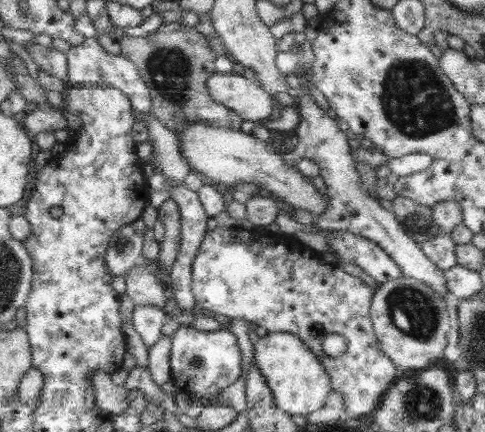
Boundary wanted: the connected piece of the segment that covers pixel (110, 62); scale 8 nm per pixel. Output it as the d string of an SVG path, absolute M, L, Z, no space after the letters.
M97 37L86 38L83 43L71 46L66 53L68 56L69 85L107 84L130 96L134 110L141 119L150 113L152 114L153 100L151 90L147 86L146 80L143 79L142 73L139 72L135 61L129 60L121 53L115 55L107 52L101 46L101 42Z

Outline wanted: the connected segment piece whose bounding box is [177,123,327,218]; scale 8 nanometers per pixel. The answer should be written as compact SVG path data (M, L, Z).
M191 124L181 133L179 141L193 172L209 178L209 182L219 188L241 182L257 183L276 196L279 204L288 210L307 210L313 218L325 211L327 197L319 194L307 178L295 168L285 165L282 154L277 154L276 144L272 140L263 141L234 129L214 128L211 125Z

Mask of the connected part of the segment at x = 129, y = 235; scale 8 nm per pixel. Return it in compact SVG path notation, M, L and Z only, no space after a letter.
M143 220L121 228L113 237L107 249L107 268L111 268L113 276L124 276L135 265L144 262L142 252L145 244L146 227Z

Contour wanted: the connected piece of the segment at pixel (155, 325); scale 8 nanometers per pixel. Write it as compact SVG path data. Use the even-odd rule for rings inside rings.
M139 305L135 306L132 319L135 329L141 333L145 343L153 346L163 337L161 330L169 321L169 317L170 315L157 305Z

